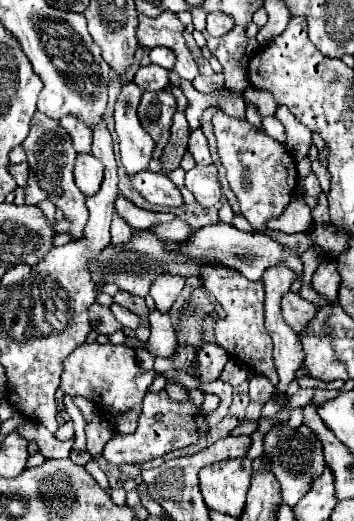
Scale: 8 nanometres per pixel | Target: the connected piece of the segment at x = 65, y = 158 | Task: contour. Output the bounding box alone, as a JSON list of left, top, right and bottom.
[24,111,88,237]

